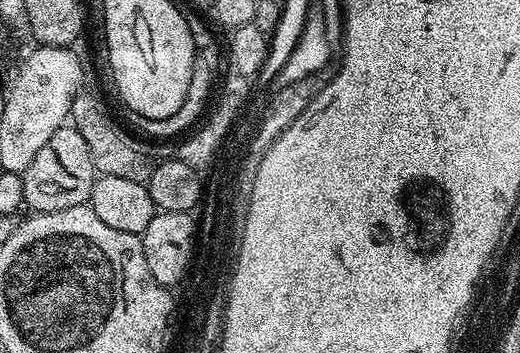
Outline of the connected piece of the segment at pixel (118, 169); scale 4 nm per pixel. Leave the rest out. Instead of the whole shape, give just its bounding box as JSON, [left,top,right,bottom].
[70,93,157,184]

